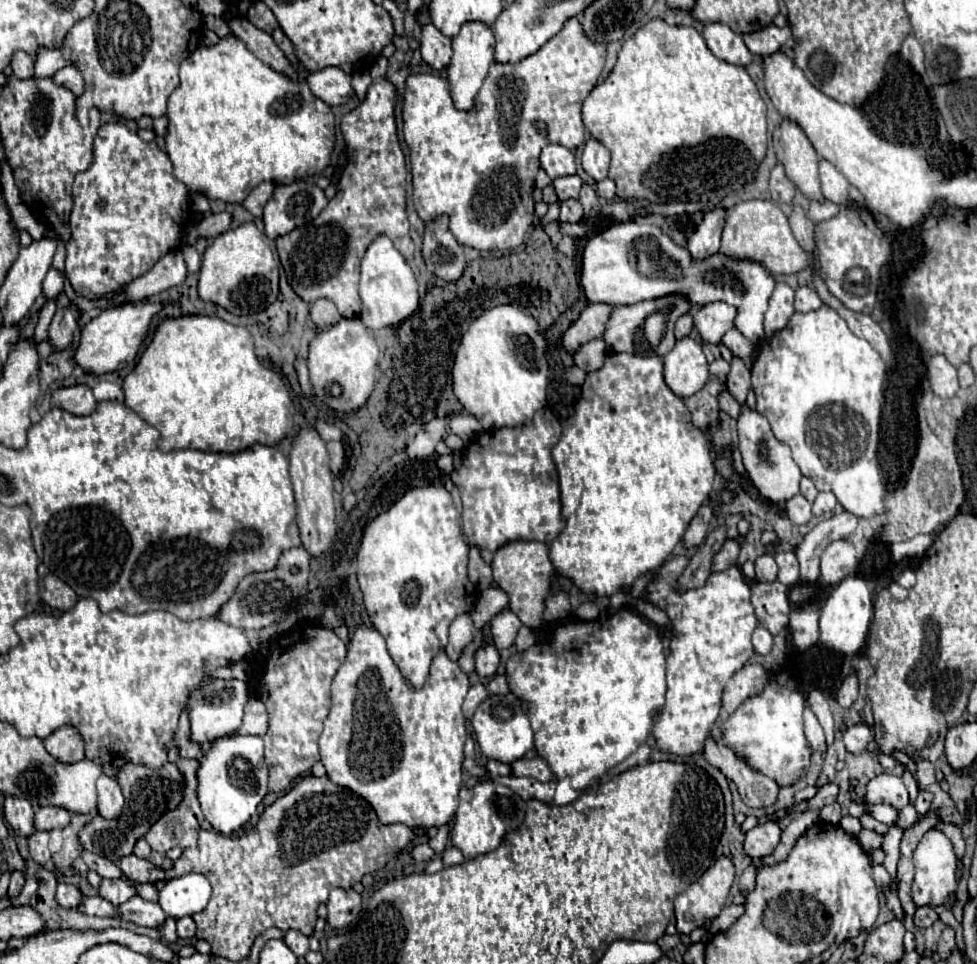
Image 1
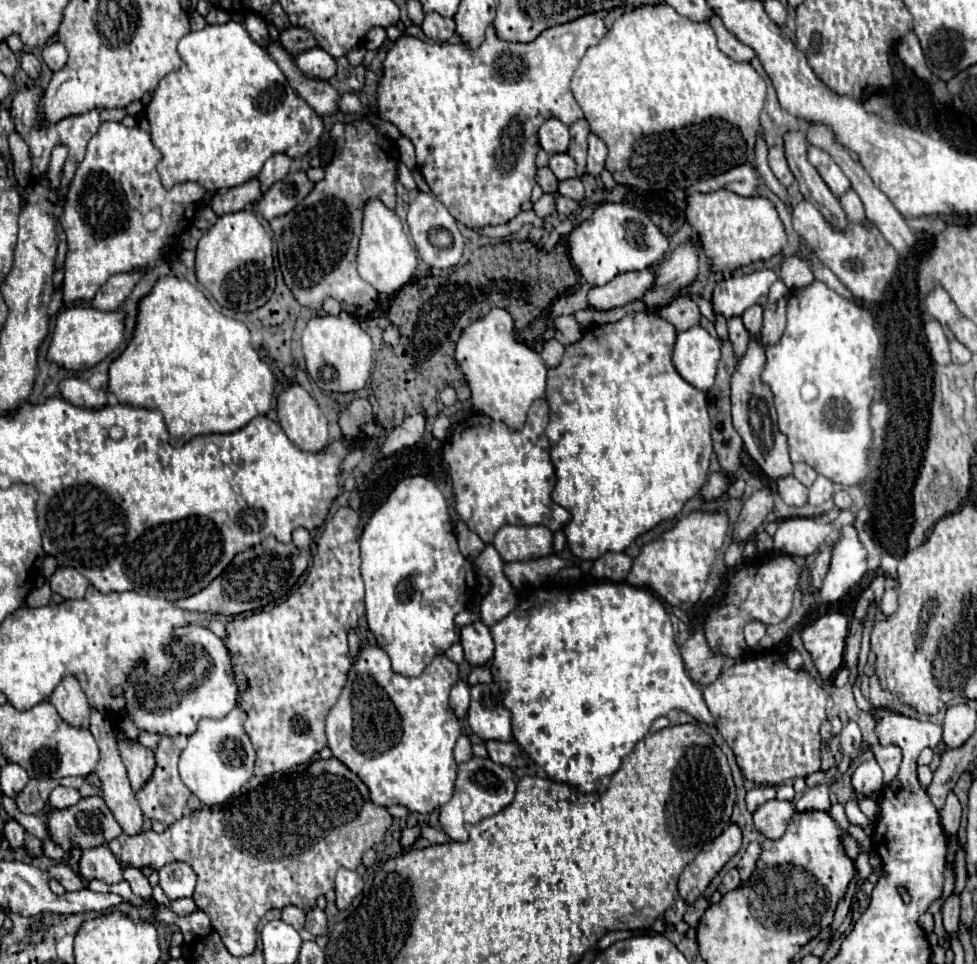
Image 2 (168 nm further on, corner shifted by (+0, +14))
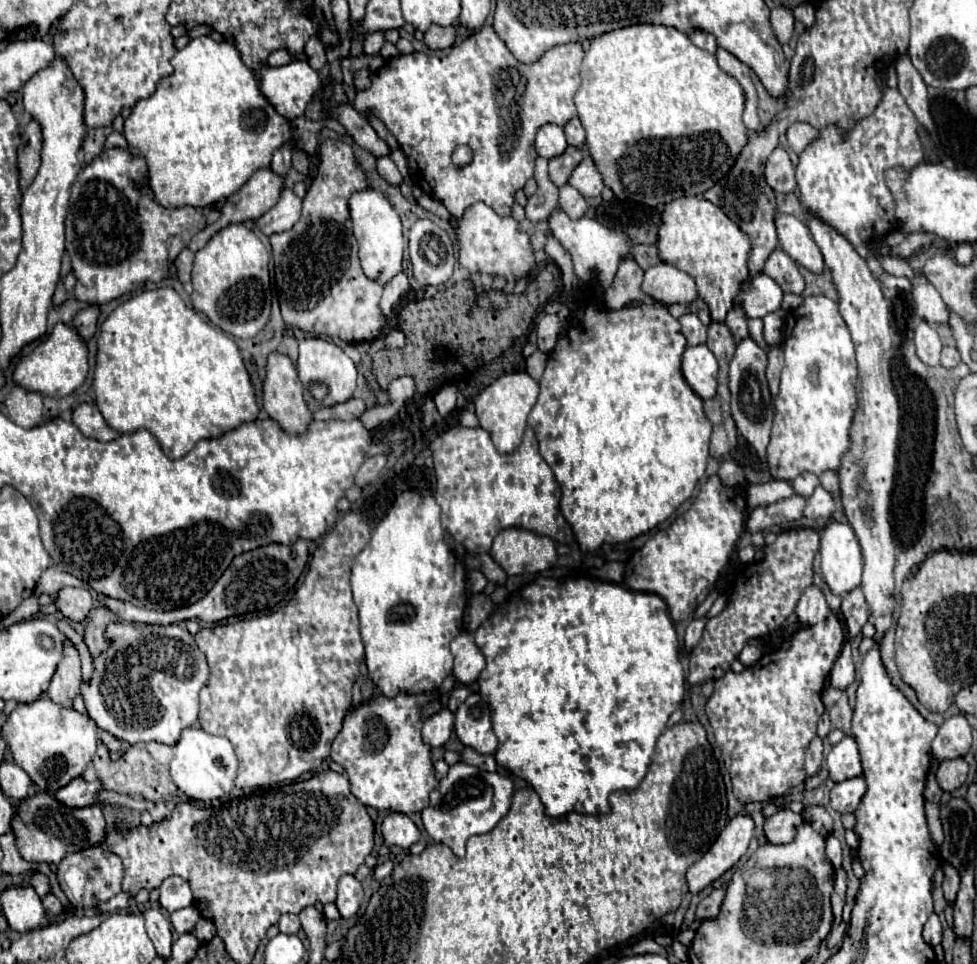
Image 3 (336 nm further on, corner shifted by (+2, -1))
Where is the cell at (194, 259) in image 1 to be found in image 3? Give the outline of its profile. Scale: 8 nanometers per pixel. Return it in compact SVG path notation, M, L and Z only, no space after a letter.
M183 249L179 253L179 257L175 259L175 267L177 267L177 277L183 285L191 283L191 267L193 267L193 253L189 249Z

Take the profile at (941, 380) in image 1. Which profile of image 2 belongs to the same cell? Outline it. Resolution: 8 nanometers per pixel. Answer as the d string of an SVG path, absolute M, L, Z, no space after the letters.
M927 320L925 322L925 336L927 336L927 346L931 352L931 358L937 364L949 364L949 340L943 332L943 326L937 320Z

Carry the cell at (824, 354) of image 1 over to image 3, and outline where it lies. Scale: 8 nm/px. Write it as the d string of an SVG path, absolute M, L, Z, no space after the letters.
M811 295L811 297L805 297L803 303L787 313L787 319L785 319L785 341L783 341L783 351L785 351L785 365L783 365L783 371L781 371L781 385L779 385L779 393L773 397L773 403L775 403L775 419L773 419L773 429L771 429L771 443L767 447L767 463L769 463L769 471L775 479L783 479L783 481L791 481L795 479L797 475L801 475L803 471L809 471L809 473L815 473L817 477L825 471L839 471L841 467L841 461L845 457L845 453L851 449L851 427L853 427L853 421L855 421L855 413L857 413L857 361L855 361L855 349L853 349L853 341L851 341L851 335L847 331L847 325L839 313L839 305L835 301L831 301L829 297L825 295Z

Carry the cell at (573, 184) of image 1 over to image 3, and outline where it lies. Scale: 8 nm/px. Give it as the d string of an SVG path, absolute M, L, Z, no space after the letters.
M567 147L567 151L563 155L559 155L559 157L555 157L555 159L549 161L549 179L557 187L563 187L569 181L573 169L581 161L583 161L583 153L579 149L575 149L575 147Z

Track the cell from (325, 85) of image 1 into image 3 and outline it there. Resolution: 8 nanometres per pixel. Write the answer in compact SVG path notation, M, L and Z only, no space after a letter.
M291 61L281 67L263 65L259 71L263 79L263 95L279 107L285 119L301 117L313 95L321 87L321 77L307 61Z

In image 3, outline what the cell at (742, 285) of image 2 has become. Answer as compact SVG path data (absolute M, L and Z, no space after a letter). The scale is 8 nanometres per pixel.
M759 273L751 277L747 283L743 283L737 297L733 299L733 305L741 305L745 317L755 319L765 317L771 311L777 311L781 299L783 299L781 287L765 273Z

